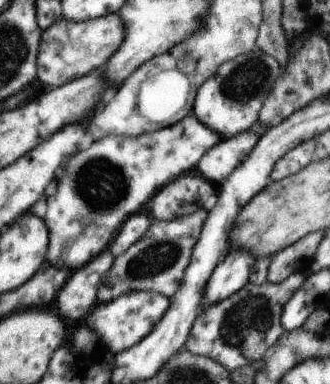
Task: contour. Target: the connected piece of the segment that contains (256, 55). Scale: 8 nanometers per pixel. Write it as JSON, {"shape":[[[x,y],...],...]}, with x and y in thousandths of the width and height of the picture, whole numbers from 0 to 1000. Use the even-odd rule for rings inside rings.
{"shape":[[[776,125],[685,159],[630,208],[600,229],[585,255],[582,294],[685,365],[758,339],[779,318],[791,276],[824,242],[830,211],[852,190],[842,159],[803,133]]]}

